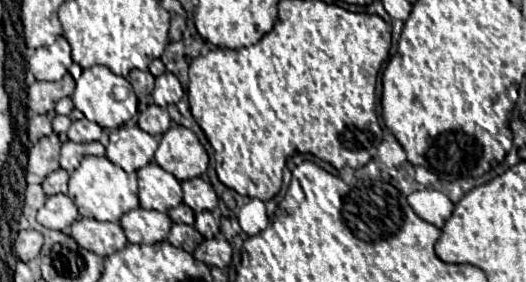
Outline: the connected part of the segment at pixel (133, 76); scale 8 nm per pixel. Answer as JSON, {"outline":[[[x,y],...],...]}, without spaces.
{"outline":[[[134,69],[129,75],[129,82],[137,97],[144,101],[154,88],[155,77],[149,71]]]}

